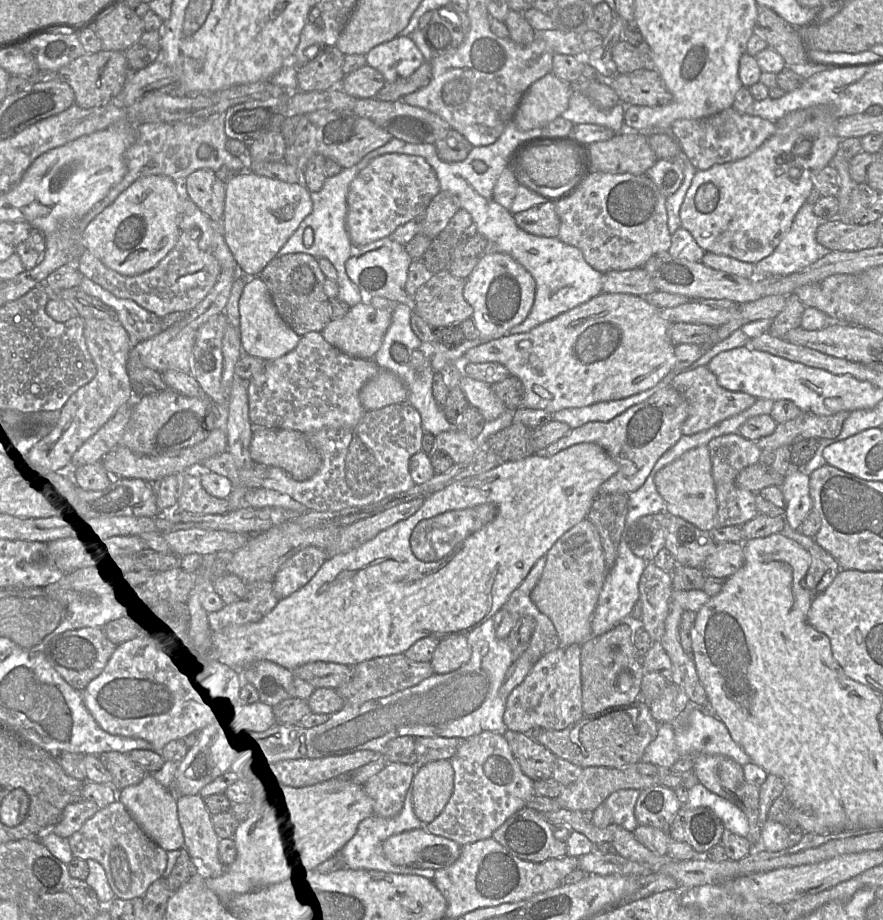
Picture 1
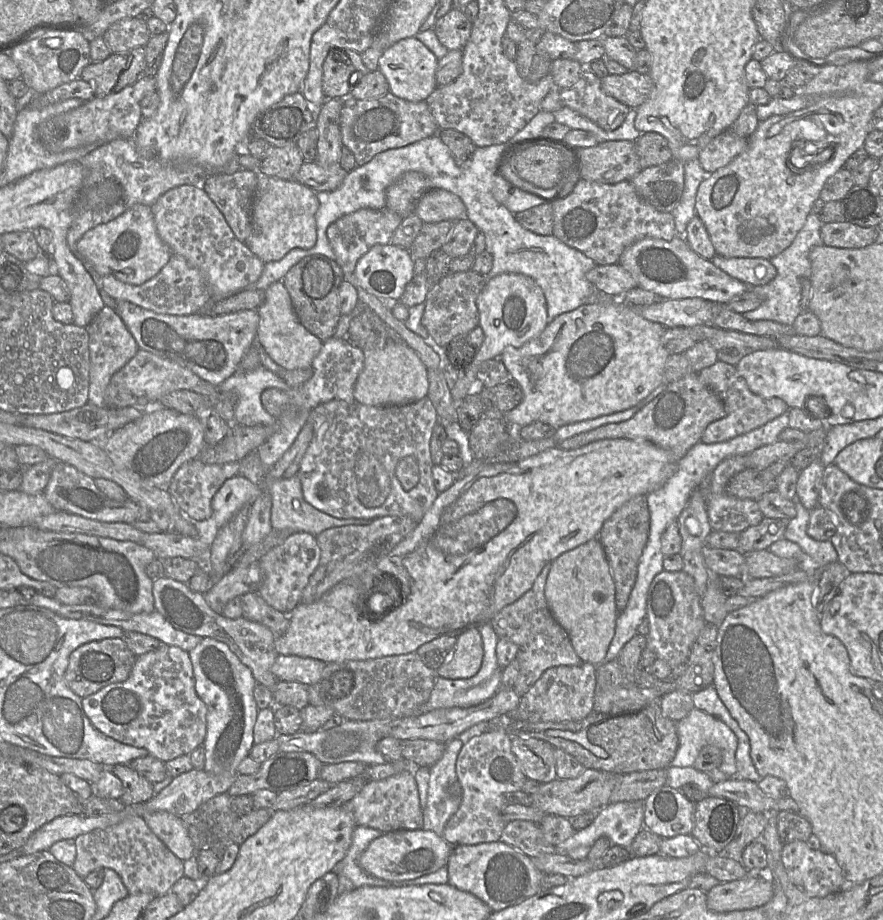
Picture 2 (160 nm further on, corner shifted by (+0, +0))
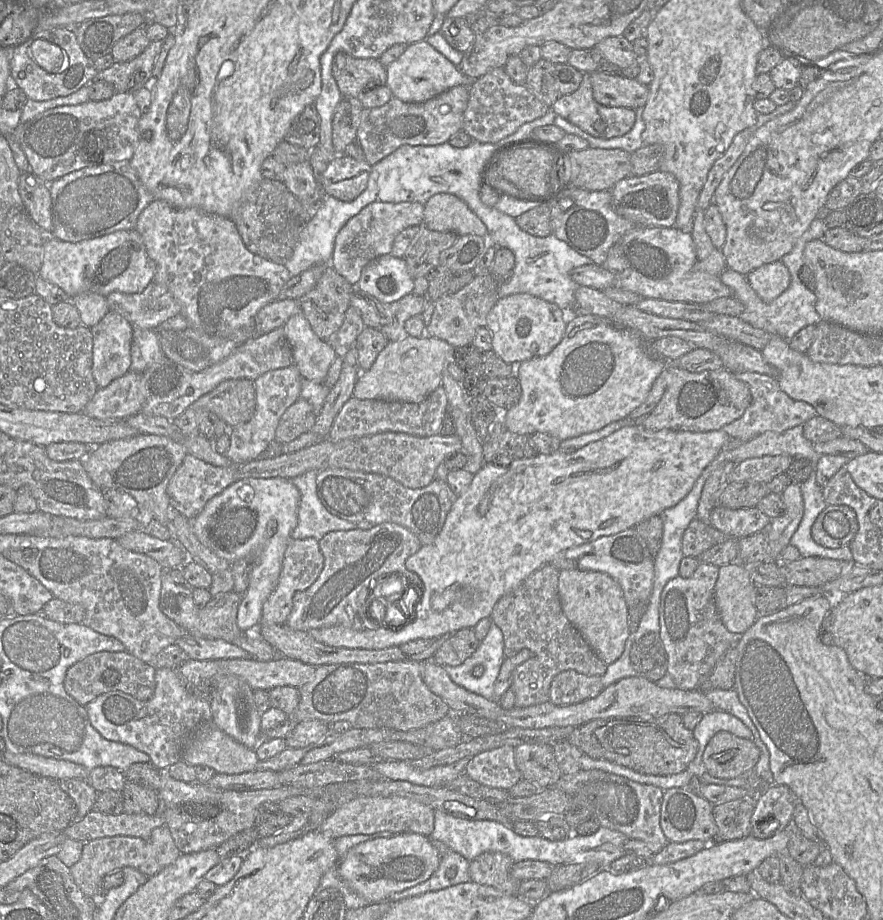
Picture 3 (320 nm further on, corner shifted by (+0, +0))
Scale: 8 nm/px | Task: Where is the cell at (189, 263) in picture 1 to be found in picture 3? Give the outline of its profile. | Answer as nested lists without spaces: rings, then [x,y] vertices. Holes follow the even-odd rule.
[[[154,281],[140,293],[112,292],[106,300],[109,311],[119,313],[132,326],[148,330],[181,313],[172,293]]]

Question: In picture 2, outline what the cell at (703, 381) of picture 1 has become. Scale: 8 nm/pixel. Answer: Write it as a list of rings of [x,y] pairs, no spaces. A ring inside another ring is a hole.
[[[718,360],[712,366],[699,371],[697,375],[705,386],[721,398],[726,411],[725,417],[707,426],[701,437],[704,443],[712,444],[731,440],[767,424],[790,409],[780,398],[764,398],[753,393],[734,365]]]

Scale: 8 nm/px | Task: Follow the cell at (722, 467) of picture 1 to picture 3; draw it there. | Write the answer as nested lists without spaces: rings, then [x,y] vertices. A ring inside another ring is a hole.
[[[715,506],[710,513],[711,525],[735,539],[767,531],[771,521],[758,507],[729,509]]]

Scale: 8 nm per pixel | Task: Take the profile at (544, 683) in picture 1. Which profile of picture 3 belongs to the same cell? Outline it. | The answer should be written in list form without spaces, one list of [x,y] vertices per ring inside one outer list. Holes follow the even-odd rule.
[[[567,670],[553,678],[549,702],[554,705],[577,704],[596,697],[603,689],[600,676],[587,676]]]

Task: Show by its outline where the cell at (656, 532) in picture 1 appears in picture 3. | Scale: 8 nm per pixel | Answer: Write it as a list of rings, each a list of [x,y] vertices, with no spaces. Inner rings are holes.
[[[695,518],[682,536],[682,553],[685,557],[698,558],[706,550],[730,538],[732,537],[717,530],[711,524]]]

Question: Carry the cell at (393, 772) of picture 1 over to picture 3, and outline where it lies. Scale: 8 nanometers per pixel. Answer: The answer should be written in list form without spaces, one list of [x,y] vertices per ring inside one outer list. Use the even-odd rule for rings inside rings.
[[[360,796],[339,804],[337,809],[328,815],[319,830],[331,838],[350,835],[370,835],[377,832],[416,833],[429,837],[434,829],[434,810],[415,800],[399,797],[366,797]]]

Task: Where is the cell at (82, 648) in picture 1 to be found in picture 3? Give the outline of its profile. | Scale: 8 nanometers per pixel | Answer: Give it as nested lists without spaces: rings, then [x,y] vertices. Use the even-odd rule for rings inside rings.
[[[101,651],[88,655],[76,662],[66,672],[64,688],[66,692],[84,707],[101,694],[122,691],[138,700],[149,700],[155,690],[156,669],[138,659],[128,651]]]

